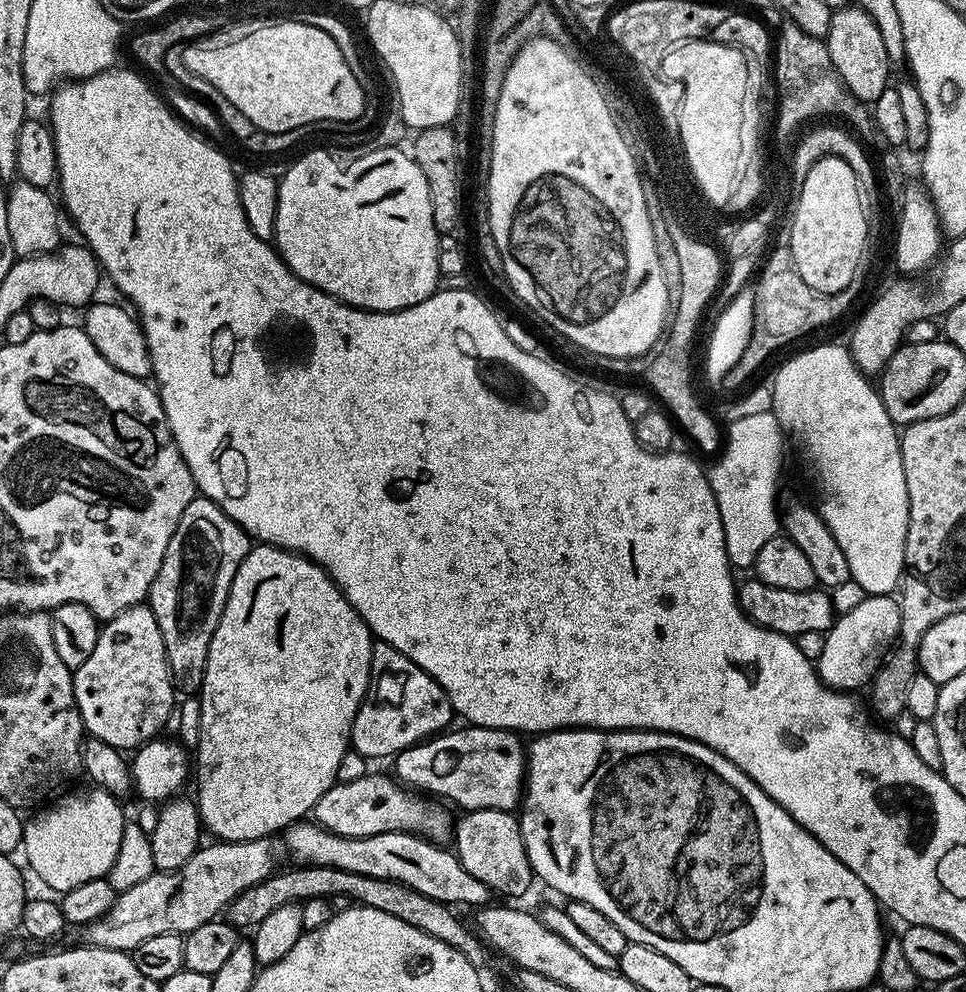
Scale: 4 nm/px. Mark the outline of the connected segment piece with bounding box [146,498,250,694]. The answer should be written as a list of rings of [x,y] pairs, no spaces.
[[[197,498],[190,502],[190,506],[186,506],[186,510],[182,510],[182,518],[178,518],[174,538],[170,538],[170,546],[166,546],[162,566],[150,586],[146,601],[162,630],[168,669],[172,672],[172,682],[177,693],[196,694],[200,691],[206,670],[206,654],[210,646],[210,638],[214,638],[214,630],[222,618],[228,591],[234,582],[234,574],[246,558],[249,547],[248,533],[238,527],[213,500]]]

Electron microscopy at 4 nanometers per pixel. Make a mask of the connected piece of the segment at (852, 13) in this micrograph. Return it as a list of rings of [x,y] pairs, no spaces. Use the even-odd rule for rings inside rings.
[[[845,6],[833,11],[826,43],[830,50],[830,60],[834,62],[842,82],[856,100],[875,102],[878,94],[890,87],[890,61],[886,54],[886,45],[882,43],[882,34],[874,18],[870,18],[870,14],[866,14],[859,6]]]

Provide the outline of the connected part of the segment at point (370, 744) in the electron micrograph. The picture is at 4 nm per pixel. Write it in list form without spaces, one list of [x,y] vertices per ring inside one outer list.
[[[373,643],[372,679],[352,723],[350,744],[359,756],[372,762],[379,756],[394,758],[402,750],[443,733],[451,720],[454,713],[450,698],[430,674],[410,662],[406,654],[394,650],[394,646]]]

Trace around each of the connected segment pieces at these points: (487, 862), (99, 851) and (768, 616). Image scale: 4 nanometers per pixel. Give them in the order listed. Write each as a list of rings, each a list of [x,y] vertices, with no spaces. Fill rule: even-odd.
[[[502,810],[465,811],[454,824],[454,851],[456,857],[474,874],[478,882],[486,882],[493,893],[520,896],[534,884],[532,867],[522,842],[519,819],[512,812]]]
[[[88,786],[85,792],[63,796],[52,802],[57,804],[49,803],[44,812],[44,884],[59,890],[105,879],[112,858],[118,854],[122,827],[121,801],[105,788]]]
[[[749,578],[738,588],[740,609],[749,618],[763,628],[774,630],[783,636],[798,637],[811,632],[827,634],[832,629],[838,615],[838,608],[832,605],[832,600],[827,591],[819,587],[810,590],[778,590],[778,586],[764,584],[755,578]]]

